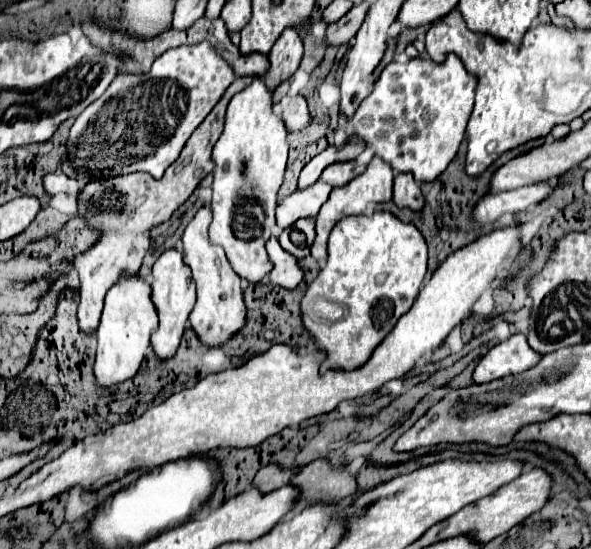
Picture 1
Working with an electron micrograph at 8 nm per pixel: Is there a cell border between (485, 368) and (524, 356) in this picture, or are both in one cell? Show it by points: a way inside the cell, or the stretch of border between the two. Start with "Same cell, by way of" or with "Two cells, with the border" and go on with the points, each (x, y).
Same cell, by way of (508, 364)

